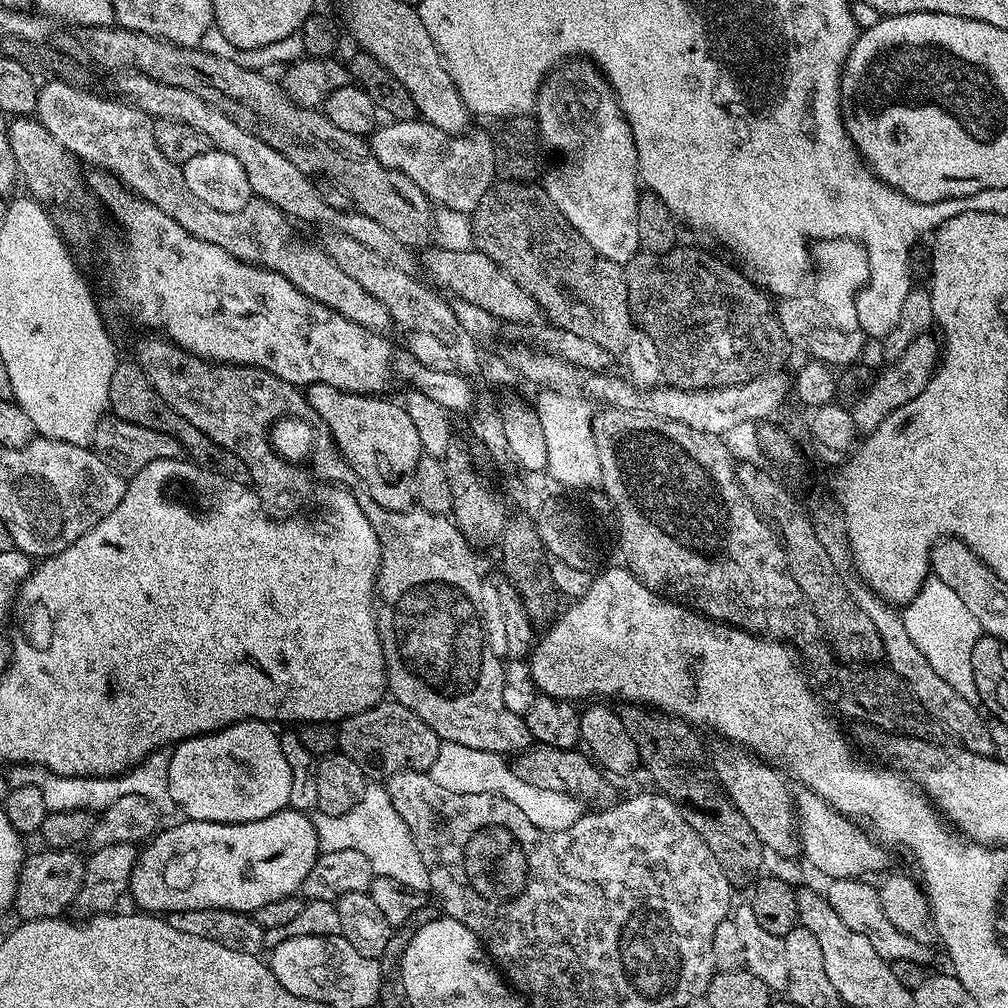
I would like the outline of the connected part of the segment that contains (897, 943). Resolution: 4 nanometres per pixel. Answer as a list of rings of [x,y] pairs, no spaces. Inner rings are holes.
[[[864,878],[831,881],[827,885],[829,888],[826,889],[826,895],[830,906],[834,906],[834,914],[838,914],[838,918],[842,918],[842,922],[846,922],[846,926],[850,926],[850,930],[866,934],[866,938],[870,938],[870,946],[874,946],[874,950],[878,950],[878,954],[883,960],[889,962],[909,960],[925,966],[931,965],[933,949],[929,945],[910,938],[910,934],[904,934],[902,930],[898,930],[898,926],[894,926],[890,922],[890,918],[886,918],[886,910],[882,910],[877,885],[875,883],[867,884],[868,882]]]

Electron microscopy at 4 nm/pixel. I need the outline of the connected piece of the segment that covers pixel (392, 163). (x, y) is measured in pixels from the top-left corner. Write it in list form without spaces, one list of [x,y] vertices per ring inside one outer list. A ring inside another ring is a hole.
[[[392,120],[388,125],[377,127],[370,137],[372,153],[387,168],[406,174],[424,191],[429,200],[456,212],[471,214],[478,206],[482,194],[497,179],[494,166],[493,137],[476,132],[472,140],[468,134],[443,132],[425,120]]]

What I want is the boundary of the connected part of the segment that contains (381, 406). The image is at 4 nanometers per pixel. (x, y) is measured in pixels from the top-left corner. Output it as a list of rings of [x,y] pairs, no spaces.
[[[310,384],[307,385],[306,395],[308,398],[309,409],[314,413],[315,419],[323,424],[327,432],[333,435],[333,442],[336,449],[342,457],[343,463],[352,469],[352,475],[358,481],[364,483],[363,487],[370,494],[370,498],[374,498],[374,502],[378,502],[378,506],[382,506],[386,510],[394,510],[395,512],[406,512],[413,507],[414,497],[416,494],[416,467],[421,458],[420,443],[418,442],[418,430],[414,430],[414,422],[410,422],[410,414],[406,414],[403,403],[392,400],[383,400],[380,394],[365,394],[363,392],[347,392],[346,390],[338,390],[329,384]]]

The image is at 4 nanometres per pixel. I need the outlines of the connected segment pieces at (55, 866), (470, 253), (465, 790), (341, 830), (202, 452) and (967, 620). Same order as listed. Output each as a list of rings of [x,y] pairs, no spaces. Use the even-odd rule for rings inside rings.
[[[53,848],[36,852],[27,857],[20,868],[20,877],[16,883],[15,911],[21,912],[24,920],[47,920],[60,918],[64,912],[76,903],[76,895],[82,886],[84,873],[83,855],[71,848]]]
[[[429,247],[423,253],[422,268],[426,276],[428,272],[427,279],[437,289],[445,293],[453,292],[451,295],[457,299],[470,302],[474,306],[482,306],[482,310],[496,317],[497,321],[510,320],[509,323],[515,325],[535,324],[541,319],[540,308],[529,292],[522,286],[518,286],[518,282],[514,282],[514,278],[510,278],[510,274],[506,274],[506,270],[498,266],[498,262],[486,258],[486,254],[476,251],[475,247],[470,250]]]
[[[441,743],[438,758],[434,758],[434,766],[430,775],[438,786],[446,790],[454,790],[454,794],[494,794],[506,798],[506,802],[514,802],[534,826],[542,830],[566,830],[574,826],[574,822],[582,814],[582,804],[579,799],[573,798],[566,792],[558,790],[538,790],[538,786],[530,786],[518,778],[515,767],[508,764],[499,752],[486,750],[470,750],[470,746]]]
[[[380,782],[367,785],[365,793],[349,813],[337,817],[317,811],[312,816],[312,825],[318,834],[321,852],[330,850],[359,850],[370,861],[373,873],[377,876],[394,878],[403,888],[413,888],[416,892],[427,893],[430,889],[430,874],[418,854],[412,832],[402,822],[394,802],[390,802],[387,787]]]
[[[135,362],[117,363],[114,374],[110,374],[108,407],[111,415],[117,416],[120,420],[138,426],[146,426],[150,430],[158,430],[162,434],[170,434],[180,443],[181,449],[200,468],[209,473],[217,472],[218,475],[233,480],[236,486],[244,486],[249,483],[248,470],[241,458],[236,457],[230,450],[224,449],[222,445],[211,440],[206,434],[202,434],[202,430],[198,430],[198,426],[190,426],[190,422],[186,422],[186,418],[179,416],[162,398],[162,394],[158,394],[158,390],[154,390],[154,386],[150,386],[150,382],[139,364]]]
[[[929,578],[918,590],[918,594],[903,605],[902,615],[906,622],[906,634],[914,641],[914,646],[922,650],[926,662],[934,666],[934,671],[942,677],[945,682],[958,690],[962,698],[975,701],[978,697],[978,686],[974,682],[974,666],[970,666],[970,654],[974,650],[974,642],[982,634],[978,618],[970,614],[970,610],[962,603],[962,598],[946,586],[946,582]]]

